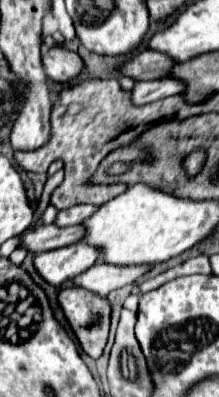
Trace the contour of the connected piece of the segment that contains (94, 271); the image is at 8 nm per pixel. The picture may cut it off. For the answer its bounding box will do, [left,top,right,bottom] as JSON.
[61,263,151,297]

